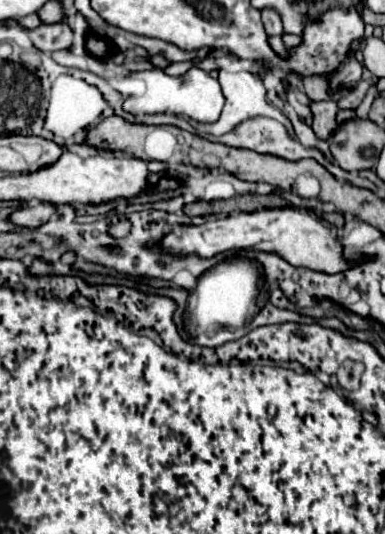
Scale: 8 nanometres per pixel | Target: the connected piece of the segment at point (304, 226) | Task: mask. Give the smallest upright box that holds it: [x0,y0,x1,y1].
[157,208,351,274]

